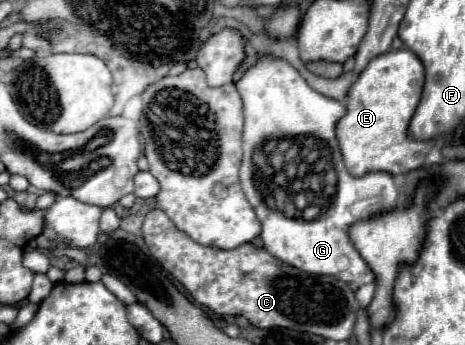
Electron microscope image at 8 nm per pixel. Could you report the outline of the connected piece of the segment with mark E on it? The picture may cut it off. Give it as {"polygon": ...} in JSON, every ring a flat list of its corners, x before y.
{"polygon":[[408,48,384,52,368,62,346,94,346,114,336,122,336,138,350,174,368,172,408,174,424,164,434,142,416,142,408,138,408,122,420,102,424,84,424,66]]}

